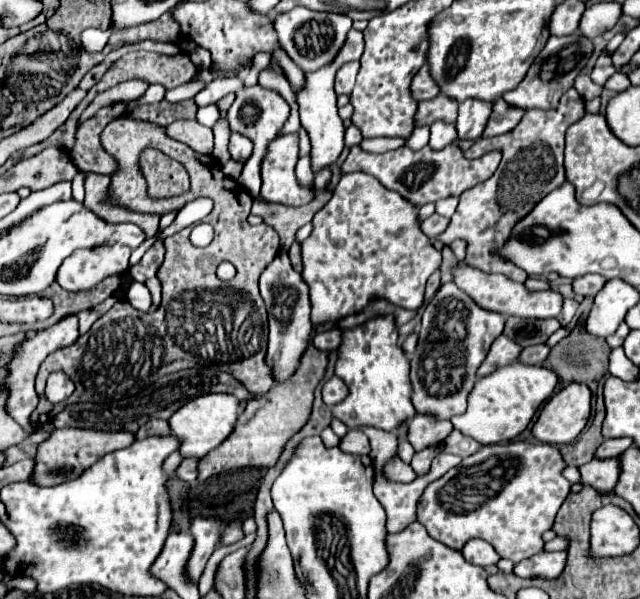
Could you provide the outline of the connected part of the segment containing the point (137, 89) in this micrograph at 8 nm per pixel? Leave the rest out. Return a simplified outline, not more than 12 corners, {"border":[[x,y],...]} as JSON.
{"border":[[141,79],[119,83],[91,101],[79,123],[101,107],[133,101],[149,87]]}

